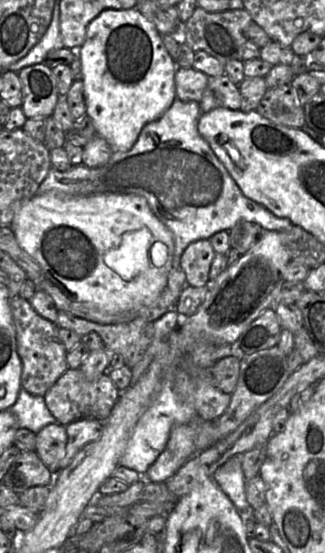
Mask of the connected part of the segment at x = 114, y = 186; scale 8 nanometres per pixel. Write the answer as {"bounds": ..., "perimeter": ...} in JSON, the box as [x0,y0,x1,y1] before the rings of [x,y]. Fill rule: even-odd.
{"bounds":[36,98,293,267],"perimeter":[[[175,98],[172,105],[158,119],[147,123],[137,141],[125,152],[114,152],[109,161],[100,167],[72,166],[67,171],[51,167],[38,187],[36,195],[64,193],[89,196],[102,193],[136,194],[144,197],[156,217],[165,224],[174,236],[174,267],[180,267],[183,252],[197,240],[209,239],[220,231],[229,231],[239,220],[259,224],[265,231],[290,229],[293,224],[286,218],[279,218],[261,204],[246,197],[223,163],[218,159],[207,141],[199,134],[197,125],[202,114],[196,101],[183,102]]]}

